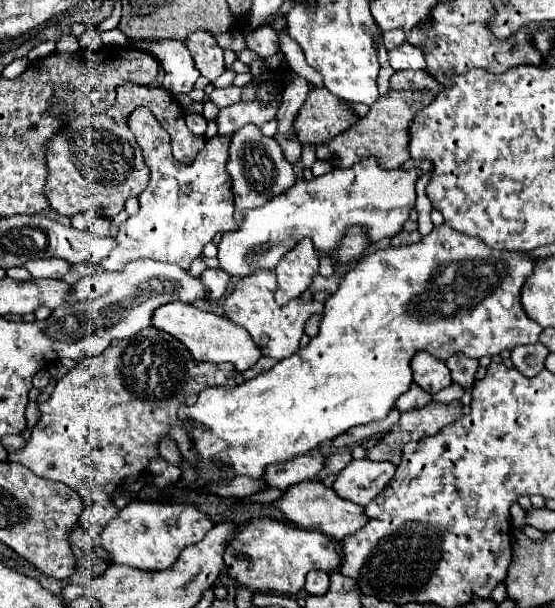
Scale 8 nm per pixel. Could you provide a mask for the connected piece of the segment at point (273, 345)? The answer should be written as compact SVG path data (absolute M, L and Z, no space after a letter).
M261 270L253 272L251 276L245 276L237 282L235 290L227 296L223 310L225 318L229 318L235 324L241 324L253 338L253 342L259 346L261 354L267 358L285 360L293 356L299 350L299 340L303 336L303 324L313 312L323 312L323 304L317 300L311 302L299 302L293 300L285 308L279 308L273 298L275 292L275 272L271 270Z

